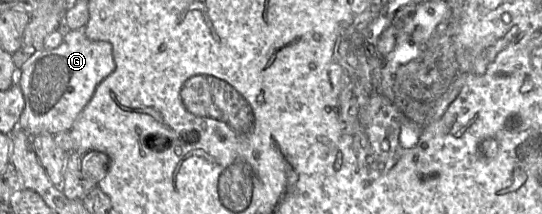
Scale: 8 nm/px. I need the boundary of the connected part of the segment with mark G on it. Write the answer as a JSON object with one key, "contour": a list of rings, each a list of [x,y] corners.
{"contour":[[[65,29],[63,42],[57,48],[43,49],[18,72],[16,82],[25,100],[18,128],[32,137],[70,131],[97,86],[114,69],[113,50],[109,42],[88,39],[84,29]]]}

